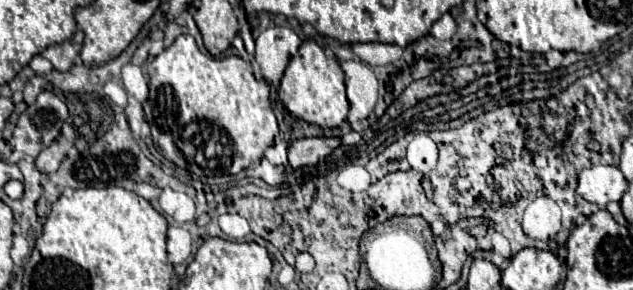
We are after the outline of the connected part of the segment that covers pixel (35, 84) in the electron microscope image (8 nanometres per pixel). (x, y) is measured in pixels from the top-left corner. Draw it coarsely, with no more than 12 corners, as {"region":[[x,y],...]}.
{"region":[[32,76],[24,88],[26,104],[46,90],[48,82],[42,76]]}

